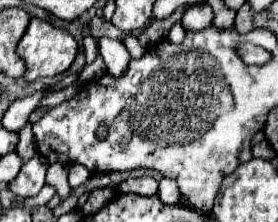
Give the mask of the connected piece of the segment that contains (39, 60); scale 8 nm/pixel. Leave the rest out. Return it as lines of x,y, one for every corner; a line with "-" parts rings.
31,18
31,22
29,22
29,26
27,26
27,30
25,30
25,34
17,46
17,54
27,64
25,80
29,80
29,82
37,80
37,78
45,78
45,76
51,78
51,76
63,74
73,64
77,52
79,52
79,46
67,30
57,28
57,26
49,24
47,20
41,20
41,18

